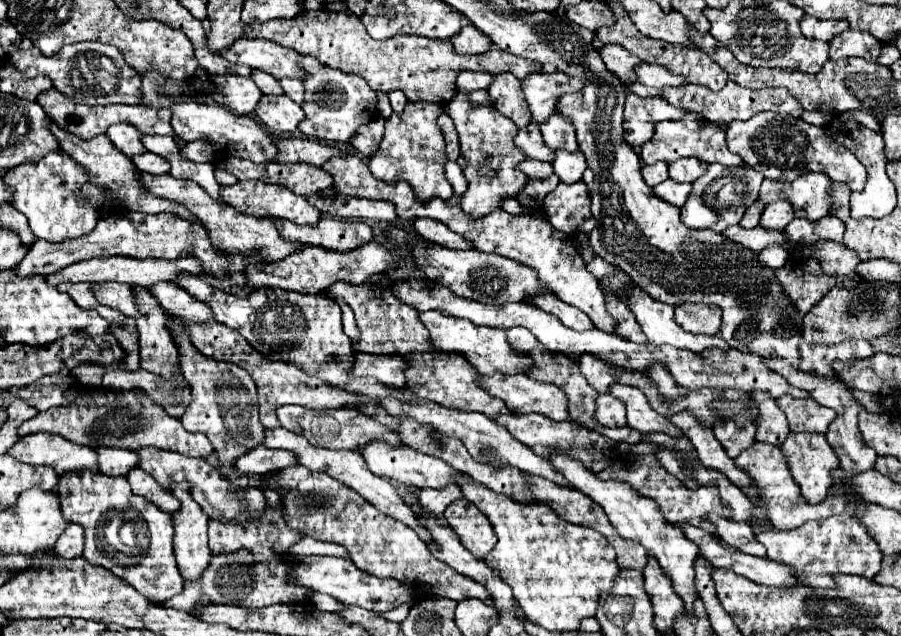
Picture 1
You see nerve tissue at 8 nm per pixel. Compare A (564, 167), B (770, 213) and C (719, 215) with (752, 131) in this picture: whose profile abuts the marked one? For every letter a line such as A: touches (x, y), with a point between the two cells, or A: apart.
A: apart
B: apart
C: touches (755, 169)

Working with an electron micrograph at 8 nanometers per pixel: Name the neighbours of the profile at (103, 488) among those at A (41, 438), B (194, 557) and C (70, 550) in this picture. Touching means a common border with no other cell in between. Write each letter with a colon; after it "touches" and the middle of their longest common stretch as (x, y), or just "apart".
A: touches (80, 470)
B: touches (173, 549)
C: touches (83, 533)

